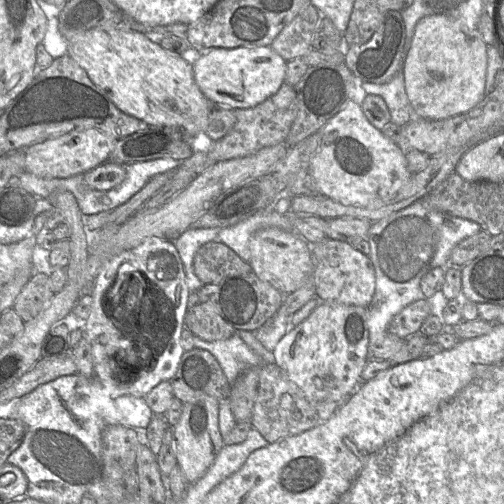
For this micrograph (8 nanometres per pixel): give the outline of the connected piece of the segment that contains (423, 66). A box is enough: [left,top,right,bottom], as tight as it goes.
[402,14,487,120]

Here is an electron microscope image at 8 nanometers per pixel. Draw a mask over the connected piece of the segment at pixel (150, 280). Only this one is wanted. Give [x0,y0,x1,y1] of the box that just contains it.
[83,237,190,397]

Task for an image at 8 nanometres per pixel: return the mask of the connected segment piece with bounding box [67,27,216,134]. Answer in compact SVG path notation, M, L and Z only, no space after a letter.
M98 27L74 36L67 41L68 52L122 112L136 117L149 126L180 127L189 134L204 132L210 109L216 105L199 89L193 65L181 56L170 54L144 34L121 27Z

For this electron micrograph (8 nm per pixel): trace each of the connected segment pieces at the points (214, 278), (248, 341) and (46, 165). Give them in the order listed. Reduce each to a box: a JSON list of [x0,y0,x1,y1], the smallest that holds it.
[[193,241,253,285],[194,331,274,384],[22,129,117,178]]

